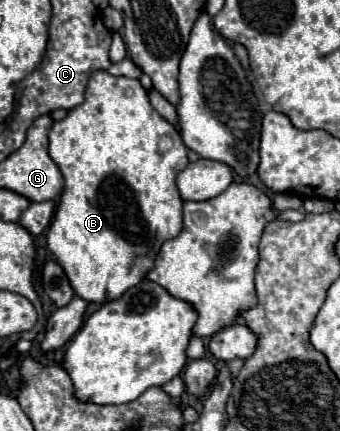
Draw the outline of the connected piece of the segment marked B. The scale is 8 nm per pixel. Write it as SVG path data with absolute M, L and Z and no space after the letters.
M96 71L86 87L86 99L82 105L74 107L68 111L68 115L62 121L54 121L52 129L50 129L50 157L52 161L60 167L62 175L64 175L64 191L58 203L58 209L54 213L54 219L50 223L48 229L48 247L50 251L56 255L58 263L64 267L64 271L68 273L70 285L74 289L74 293L86 301L94 301L94 303L106 303L106 301L114 301L118 299L126 289L134 287L138 283L138 273L132 273L134 269L134 257L138 255L148 255L150 259L156 257L156 253L160 251L162 243L176 237L182 231L182 199L180 193L176 189L176 175L188 165L188 157L186 157L186 145L182 143L182 137L176 133L176 129L162 117L158 115L148 99L148 93L144 91L144 87L140 85L138 79L128 79L128 77L114 77L108 71Z

